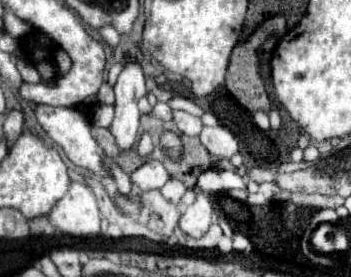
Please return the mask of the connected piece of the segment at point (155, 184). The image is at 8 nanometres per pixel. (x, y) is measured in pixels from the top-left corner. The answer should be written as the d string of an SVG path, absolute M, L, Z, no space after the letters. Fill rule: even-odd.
M147 161L137 171L131 173L131 183L135 185L135 189L143 193L151 189L161 189L167 181L169 181L169 173L161 161Z

